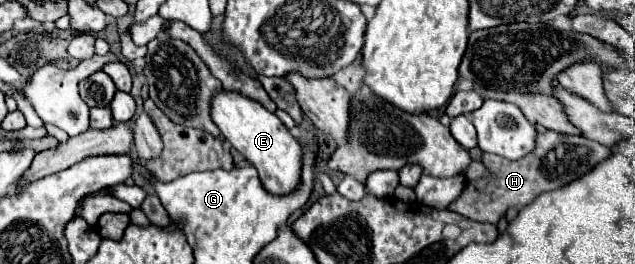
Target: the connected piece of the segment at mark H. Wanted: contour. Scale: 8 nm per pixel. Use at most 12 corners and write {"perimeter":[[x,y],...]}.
{"perimeter":[[539,133],[519,161],[481,153],[489,177],[449,209],[497,223],[611,155],[579,135]]}

